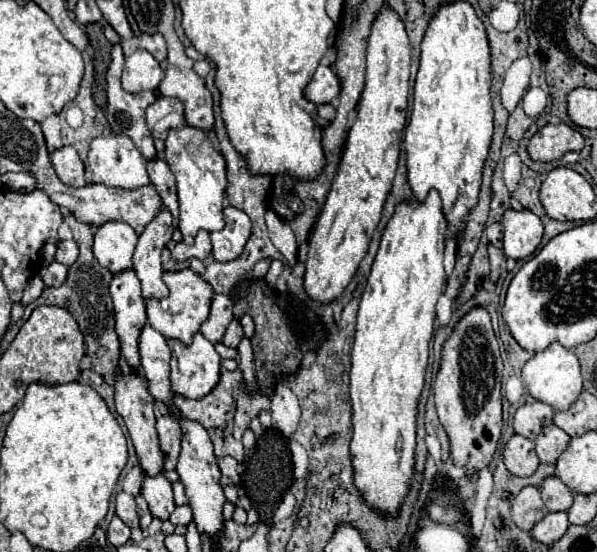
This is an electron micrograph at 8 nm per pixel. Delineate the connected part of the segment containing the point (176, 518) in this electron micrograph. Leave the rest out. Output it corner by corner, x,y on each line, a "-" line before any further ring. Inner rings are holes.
188,504
176,506
176,510
170,514
170,522
172,524
184,524
184,526
188,526
192,522
192,510
190,510
190,506

